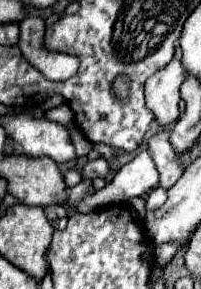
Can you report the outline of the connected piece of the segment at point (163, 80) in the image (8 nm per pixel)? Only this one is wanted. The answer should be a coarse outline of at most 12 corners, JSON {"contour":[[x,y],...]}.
{"contour":[[172,59],[146,83],[160,127],[180,117],[182,63]]}

